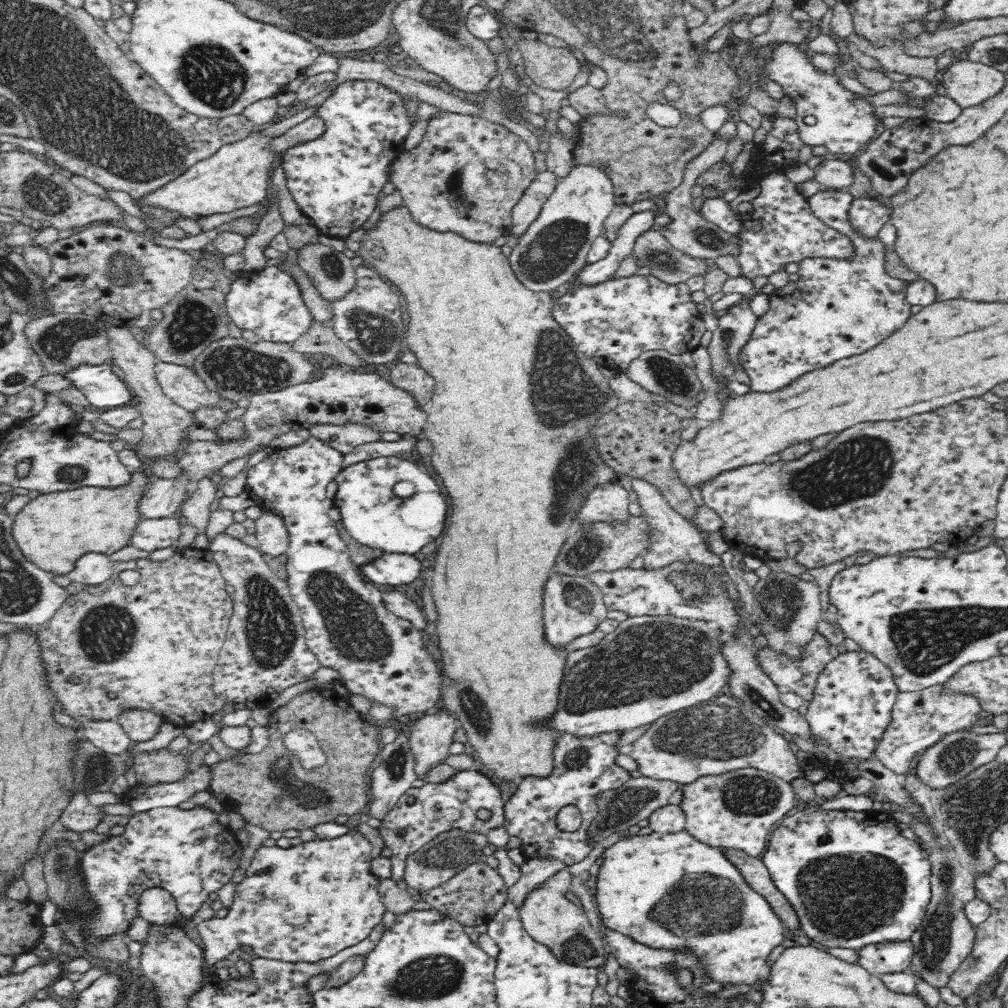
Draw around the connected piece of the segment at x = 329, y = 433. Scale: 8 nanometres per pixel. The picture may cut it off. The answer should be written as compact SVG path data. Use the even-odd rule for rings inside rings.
M340 422L340 424L308 424L311 436L330 442L344 454L352 452L360 444L382 442L382 433L361 422Z

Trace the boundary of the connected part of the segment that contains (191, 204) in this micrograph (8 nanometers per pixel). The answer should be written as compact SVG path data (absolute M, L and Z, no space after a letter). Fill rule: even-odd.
M261 127L256 128L248 137L221 146L210 158L197 162L178 178L148 194L144 203L178 211L182 217L195 221L212 214L263 204L269 194L270 172L273 172L280 153L269 148L272 139L262 134Z

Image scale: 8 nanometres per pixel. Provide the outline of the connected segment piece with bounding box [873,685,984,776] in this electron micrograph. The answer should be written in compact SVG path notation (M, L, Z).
M943 685L930 686L925 690L913 692L898 692L896 698L897 700L891 711L891 722L886 726L886 730L882 732L883 736L875 747L873 757L878 759L884 766L887 766L892 772L901 776L910 770L910 762L912 762L912 758L916 754L924 753L947 734L975 727L979 728L982 722L982 718L980 719L980 716L978 716L980 712L984 711L980 698L976 697L976 695L946 691L946 687Z

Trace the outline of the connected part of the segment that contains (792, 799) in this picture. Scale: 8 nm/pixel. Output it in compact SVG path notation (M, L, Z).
M745 768L718 776L703 776L696 782L683 785L682 811L686 818L685 830L700 842L714 848L738 849L753 857L761 857L766 852L770 832L778 820L798 806L798 800L789 782L770 773L755 768Z

